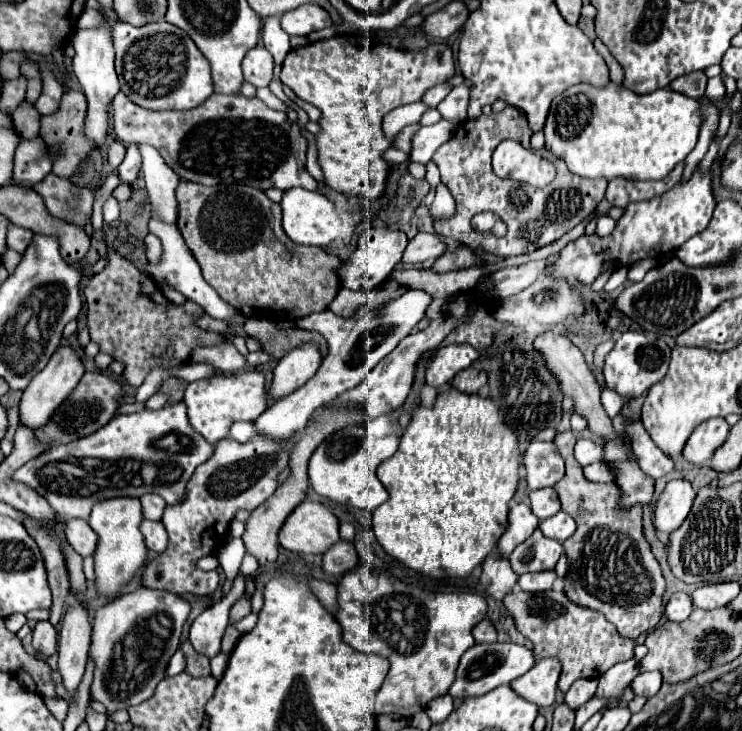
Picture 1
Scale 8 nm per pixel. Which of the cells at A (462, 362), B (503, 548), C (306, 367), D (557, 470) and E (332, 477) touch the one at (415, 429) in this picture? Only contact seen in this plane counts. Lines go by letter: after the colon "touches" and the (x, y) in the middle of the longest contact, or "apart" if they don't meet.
A: touches (460, 370)
B: touches (507, 525)
C: apart
D: touches (520, 463)
E: touches (379, 478)

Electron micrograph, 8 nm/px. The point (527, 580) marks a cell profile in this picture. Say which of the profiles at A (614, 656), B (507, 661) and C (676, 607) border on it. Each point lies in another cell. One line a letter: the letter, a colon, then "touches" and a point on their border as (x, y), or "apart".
A: touches (533, 592)
B: apart
C: apart

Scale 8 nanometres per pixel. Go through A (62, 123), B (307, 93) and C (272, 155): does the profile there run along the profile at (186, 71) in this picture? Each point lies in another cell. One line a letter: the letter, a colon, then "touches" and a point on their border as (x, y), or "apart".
A: apart
B: apart
C: touches (162, 109)

